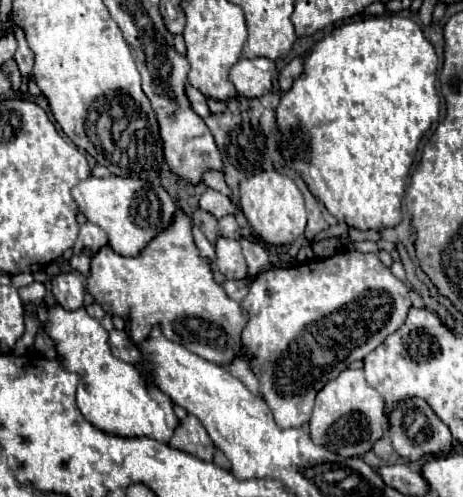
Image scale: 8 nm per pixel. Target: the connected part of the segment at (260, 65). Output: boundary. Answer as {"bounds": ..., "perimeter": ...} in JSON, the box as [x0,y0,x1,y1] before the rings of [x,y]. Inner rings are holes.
{"bounds":[229,58,275,98],"perimeter":[[[241,58],[229,74],[229,80],[237,88],[239,96],[245,98],[259,98],[273,90],[275,82],[275,62],[269,58]]]}

